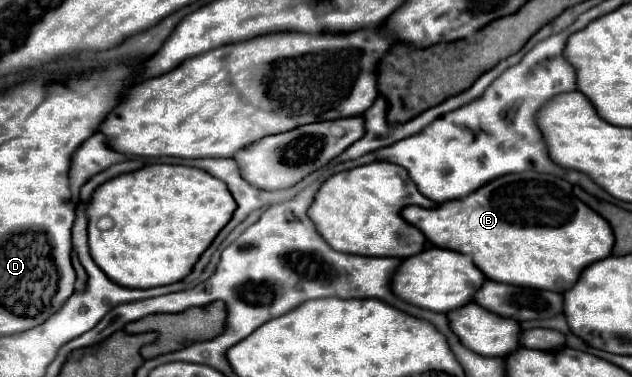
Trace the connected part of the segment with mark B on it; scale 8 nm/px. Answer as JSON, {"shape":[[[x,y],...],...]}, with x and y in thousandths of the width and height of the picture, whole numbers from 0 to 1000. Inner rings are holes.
{"shape":[[[799,462],[736,525],[701,536],[688,552],[641,546],[634,568],[644,589],[660,599],[688,653],[701,653],[707,663],[742,679],[774,743],[809,748],[812,759],[840,759],[853,769],[878,769],[891,780],[910,753],[910,737],[916,737],[916,727],[932,700],[960,684],[973,642],[960,584],[954,584],[945,562],[938,562],[916,525],[910,525],[903,504],[907,499],[897,477],[875,462]]]}

